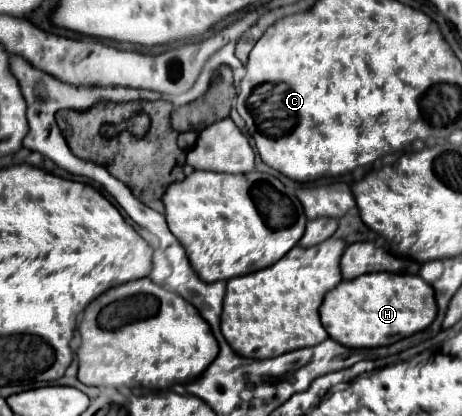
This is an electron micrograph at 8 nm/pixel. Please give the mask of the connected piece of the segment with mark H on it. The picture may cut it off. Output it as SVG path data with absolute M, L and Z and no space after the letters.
M364 274L340 282L320 306L320 318L330 338L348 348L390 346L402 338L426 330L436 318L434 288L412 274Z

